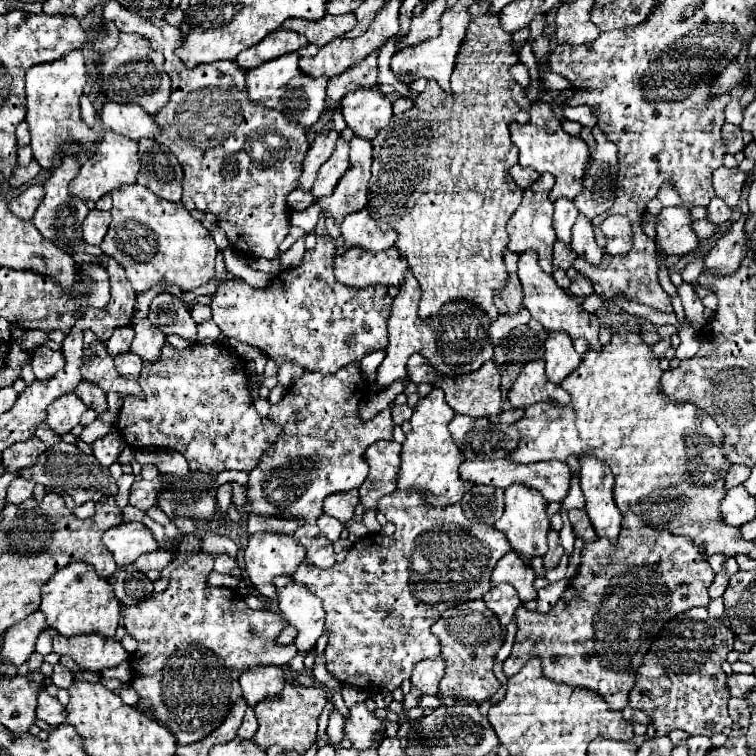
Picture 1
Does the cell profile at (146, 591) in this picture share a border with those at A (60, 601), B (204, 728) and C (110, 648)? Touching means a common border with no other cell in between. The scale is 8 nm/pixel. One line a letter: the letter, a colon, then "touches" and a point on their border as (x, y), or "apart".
A: touches (114, 592)
B: touches (139, 603)
C: apart

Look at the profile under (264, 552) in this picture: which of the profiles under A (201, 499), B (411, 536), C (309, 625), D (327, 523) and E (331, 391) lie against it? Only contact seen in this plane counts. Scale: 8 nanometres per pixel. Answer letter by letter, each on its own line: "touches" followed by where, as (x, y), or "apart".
A: apart
B: touches (298, 567)
C: touches (276, 584)
D: apart
E: touches (301, 545)

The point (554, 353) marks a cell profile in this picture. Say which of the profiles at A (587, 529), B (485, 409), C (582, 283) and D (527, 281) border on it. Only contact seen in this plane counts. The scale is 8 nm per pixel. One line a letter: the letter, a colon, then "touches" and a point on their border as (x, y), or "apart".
A: apart
B: apart
C: apart
D: touches (558, 330)

